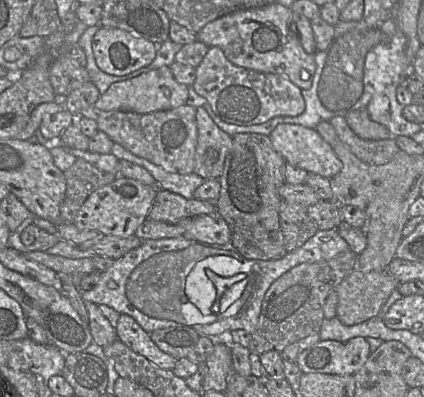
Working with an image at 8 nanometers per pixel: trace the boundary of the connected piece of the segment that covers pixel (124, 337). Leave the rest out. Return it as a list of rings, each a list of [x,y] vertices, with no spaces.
[[[121,313],[115,329],[118,339],[155,365],[171,370],[176,366],[178,359],[162,351],[151,339],[150,333],[144,330],[130,315]]]

